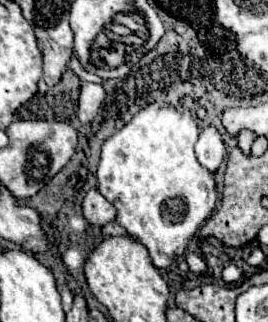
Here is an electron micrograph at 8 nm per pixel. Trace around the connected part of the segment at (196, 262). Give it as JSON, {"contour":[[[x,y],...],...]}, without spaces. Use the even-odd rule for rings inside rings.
{"contour":[[[195,252],[187,254],[187,264],[189,264],[189,272],[193,274],[205,274],[207,272],[207,264],[201,256],[197,256]]]}

